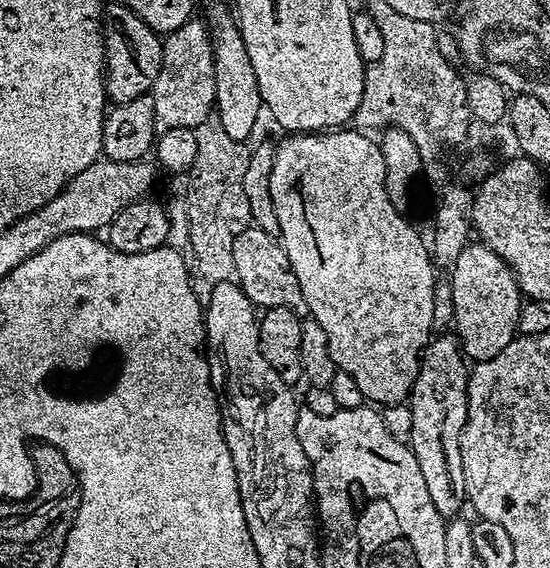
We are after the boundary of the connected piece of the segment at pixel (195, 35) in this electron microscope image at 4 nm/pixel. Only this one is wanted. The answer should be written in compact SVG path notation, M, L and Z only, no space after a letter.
M201 20L184 22L175 32L164 35L161 43L161 67L159 76L155 76L155 84L151 91L154 100L154 128L157 134L167 132L171 128L191 128L196 130L203 120L207 120L217 104L215 100L215 72L213 71L213 51L209 44L209 32Z

